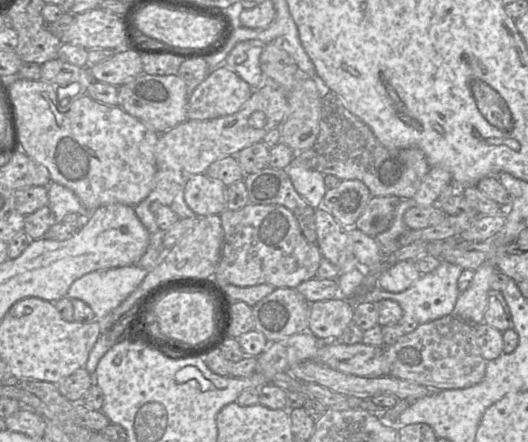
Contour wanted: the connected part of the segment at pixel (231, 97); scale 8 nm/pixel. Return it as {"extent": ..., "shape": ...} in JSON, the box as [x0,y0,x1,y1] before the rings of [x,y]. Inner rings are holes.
{"extent":[188,66,253,120],"shape":[[[218,66],[188,98],[188,119],[211,120],[236,113],[250,99],[253,89],[234,71]]]}

